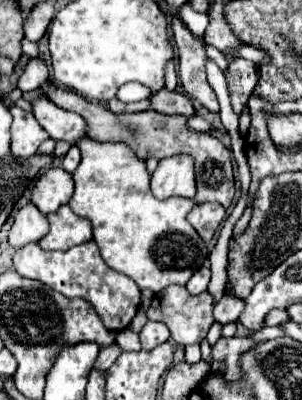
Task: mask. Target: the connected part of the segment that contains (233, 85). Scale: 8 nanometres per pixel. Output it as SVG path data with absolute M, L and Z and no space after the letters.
M232 59L228 73L226 73L226 81L228 81L228 89L230 89L230 97L232 97L232 109L234 113L242 115L254 83L256 83L256 67L252 61L246 59Z

